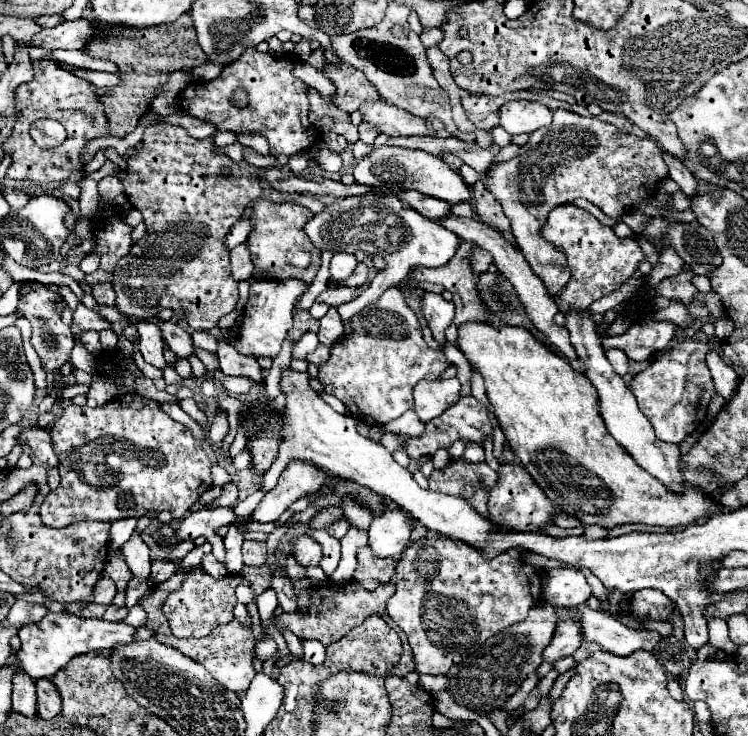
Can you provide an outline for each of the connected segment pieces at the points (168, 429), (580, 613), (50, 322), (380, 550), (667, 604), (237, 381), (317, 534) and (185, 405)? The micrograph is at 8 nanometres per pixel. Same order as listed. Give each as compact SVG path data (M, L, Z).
M126 395L126 397L120 397L120 399L112 399L96 409L92 407L78 407L78 405L70 405L64 409L64 413L56 419L56 425L50 429L50 435L52 435L52 447L54 447L54 453L58 457L58 461L66 461L70 459L72 461L72 479L62 479L60 487L50 491L48 497L44 499L44 503L40 505L40 517L42 521L48 525L48 527L66 527L70 523L76 523L76 521L86 521L86 519L94 519L94 521L116 521L116 519L124 519L124 517L142 517L144 513L150 513L150 511L168 511L174 519L184 519L190 505L198 501L198 497L212 485L212 479L210 479L211 466L217 462L217 453L213 447L207 442L196 441L192 437L192 433L178 421L174 421L164 409L160 403L148 399L148 397L142 397L142 395Z
M588 603L570 607L570 609L558 609L558 621L570 621L570 619L578 621L584 641L598 643L602 645L602 649L622 657L638 649L652 651L660 639L658 631L626 627L620 619L604 611L590 609Z
M38 281L20 283L20 285L22 287L28 285L28 291L20 295L18 313L32 323L32 345L40 357L42 369L48 373L56 373L64 363L70 363L70 353L72 353L72 333L70 327L62 323L62 309L60 309L62 295L58 291L44 287Z
M386 509L372 521L368 545L378 557L398 557L410 539L410 529L412 527L402 509Z
M642 589L636 591L632 597L632 611L638 617L652 617L652 619L668 619L674 613L674 603L656 589Z
M220 369L214 371L212 377L214 377L214 381L218 381L222 387L226 387L226 391L232 393L232 395L248 393L250 387L252 387L252 381L250 381L248 377L228 377L228 375L220 373Z
M308 529L306 534L321 544L323 557L322 561L320 561L320 567L324 569L324 573L329 578L334 573L334 569L338 567L340 561L340 541L329 535L326 530Z
M184 399L184 401L180 401L178 403L200 427L206 427L208 425L208 417L206 417L206 413L196 405L196 401L194 399Z

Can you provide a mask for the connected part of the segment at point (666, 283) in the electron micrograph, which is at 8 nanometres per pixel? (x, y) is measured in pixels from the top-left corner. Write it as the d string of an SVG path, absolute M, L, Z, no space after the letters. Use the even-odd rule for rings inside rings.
M686 267L684 273L660 281L660 285L656 287L658 295L666 297L666 299L680 299L684 305L688 305L694 299L694 295L698 293L696 287L692 285L692 277L694 277L694 273Z

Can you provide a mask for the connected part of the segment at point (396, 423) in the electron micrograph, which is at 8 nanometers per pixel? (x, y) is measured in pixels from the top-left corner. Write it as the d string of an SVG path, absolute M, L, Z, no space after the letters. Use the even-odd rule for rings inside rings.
M406 411L400 419L390 421L383 427L385 432L404 433L410 437L420 437L424 435L424 423L418 419L414 411Z

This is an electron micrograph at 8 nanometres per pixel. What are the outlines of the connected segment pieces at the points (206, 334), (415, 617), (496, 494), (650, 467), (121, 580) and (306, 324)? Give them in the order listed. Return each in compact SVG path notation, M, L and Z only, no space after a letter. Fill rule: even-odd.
M194 331L192 341L194 341L196 347L202 347L202 349L206 349L210 353L216 353L216 349L218 349L218 341L210 331Z
M428 531L428 535L420 541L414 541L400 557L396 567L396 593L388 601L390 619L406 633L408 643L414 653L416 671L430 675L446 675L450 667L460 663L466 655L474 653L482 647L486 639L496 635L498 631L520 623L526 619L530 607L538 605L542 597L542 579L532 565L516 561L506 552L486 559L482 551L470 547L468 543L458 543L456 539L440 539L436 531Z
M502 463L498 469L498 483L488 497L488 511L490 519L500 527L514 531L536 531L538 527L550 523L554 505L550 503L550 499L546 499L542 489L534 483L532 475L522 465Z
M572 311L572 313L566 313L566 327L570 331L570 341L574 343L574 349L576 349L578 357L580 357L580 361L584 363L584 375L592 381L592 385L596 387L596 391L600 395L600 413L602 413L602 419L604 419L610 435L650 475L662 479L662 483L666 483L666 487L670 487L672 491L682 491L684 477L678 471L678 457L680 457L678 445L662 443L654 435L654 429L650 427L650 421L646 419L646 415L642 415L642 411L638 409L638 403L636 403L632 391L626 387L626 383L614 373L612 365L608 363L608 359L604 355L604 349L600 345L600 339L596 335L596 323L592 321L590 313L588 311Z
M114 553L114 557L106 561L104 573L114 581L118 592L125 591L126 585L128 585L130 579L132 579L132 571L128 569L122 553Z
M294 309L294 327L288 331L288 339L298 341L304 333L318 333L318 319L314 319L308 311L304 309Z

